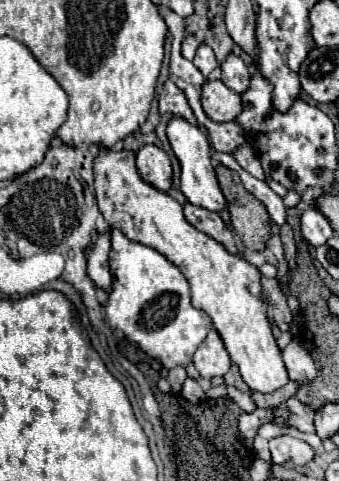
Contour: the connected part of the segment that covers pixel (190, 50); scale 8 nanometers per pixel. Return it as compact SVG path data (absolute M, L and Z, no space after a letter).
M188 33L188 35L184 37L184 41L182 41L182 57L184 57L184 59L194 59L194 53L196 53L196 47L198 47L198 45L200 45L198 37L192 35L192 33Z

